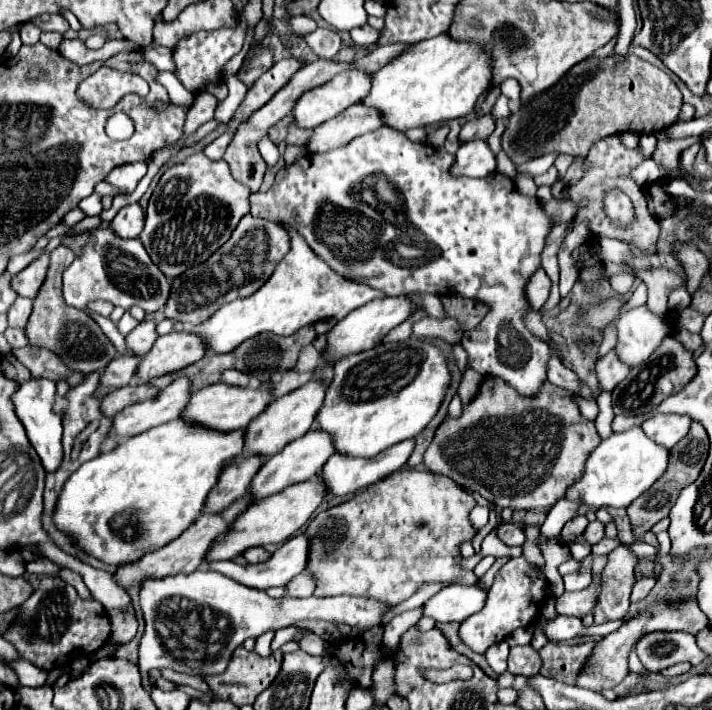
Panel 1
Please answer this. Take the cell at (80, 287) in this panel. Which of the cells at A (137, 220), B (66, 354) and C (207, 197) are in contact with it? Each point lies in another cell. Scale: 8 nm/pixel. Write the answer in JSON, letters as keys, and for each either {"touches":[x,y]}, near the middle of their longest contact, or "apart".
{"A":{"touches":[121,237]},"B":{"touches":[75,308]},"C":{"touches":[152,260]}}

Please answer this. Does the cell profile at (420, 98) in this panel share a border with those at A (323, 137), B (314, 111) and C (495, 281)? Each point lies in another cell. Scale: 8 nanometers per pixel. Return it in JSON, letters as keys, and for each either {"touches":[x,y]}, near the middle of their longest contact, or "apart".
{"A":{"touches":[377,109]},"B":{"touches":[370,88]},"C":{"touches":[394,128]}}

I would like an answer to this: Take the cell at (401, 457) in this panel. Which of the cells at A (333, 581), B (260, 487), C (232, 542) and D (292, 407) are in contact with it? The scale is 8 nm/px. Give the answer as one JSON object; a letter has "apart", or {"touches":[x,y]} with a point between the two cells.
{"A":{"touches":[380,480]},"B":{"touches":[326,461]},"C":{"touches":[324,482]},"D":"apart"}

